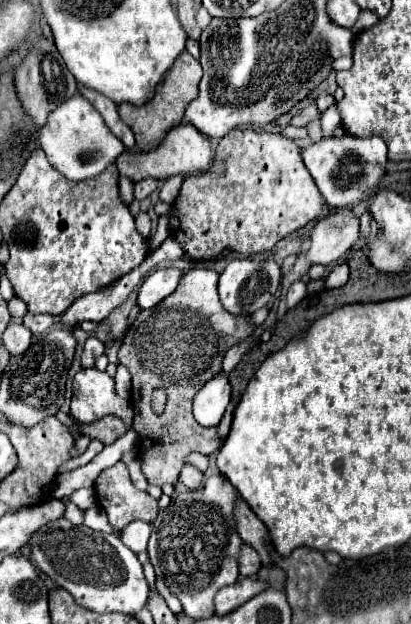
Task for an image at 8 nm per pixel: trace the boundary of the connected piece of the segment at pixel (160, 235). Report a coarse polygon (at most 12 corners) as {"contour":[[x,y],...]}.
{"contour":[[171,211],[159,217],[159,227],[151,239],[151,249],[169,237]]}

